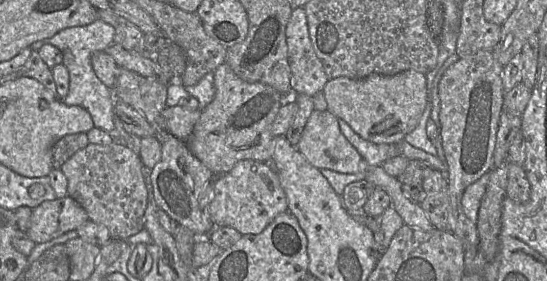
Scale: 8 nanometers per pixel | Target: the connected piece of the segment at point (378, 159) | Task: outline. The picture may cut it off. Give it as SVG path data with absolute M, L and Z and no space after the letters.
M338 119L338 123L343 135L370 165L382 165L388 159L399 155L396 144L376 144L367 141L354 132L344 120Z

